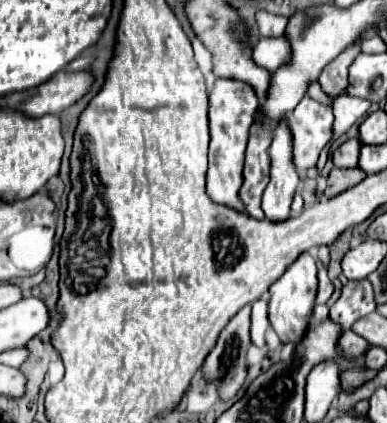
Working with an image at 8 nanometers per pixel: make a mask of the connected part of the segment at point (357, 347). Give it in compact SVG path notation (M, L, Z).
M345 331L341 335L339 343L345 349L345 353L349 353L353 357L361 357L365 353L365 349L367 349L367 341L363 337L359 337L357 333L353 333L353 331Z

